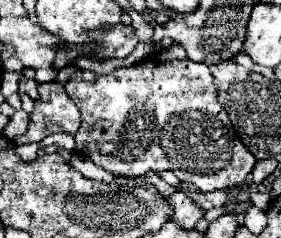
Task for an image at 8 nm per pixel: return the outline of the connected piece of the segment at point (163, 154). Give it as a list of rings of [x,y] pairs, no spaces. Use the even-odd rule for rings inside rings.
[[[173,44],[169,50],[157,50],[145,62],[113,70],[107,76],[77,70],[67,80],[65,90],[81,112],[75,150],[113,174],[141,176],[149,170],[171,170],[181,182],[191,182],[201,192],[213,192],[239,184],[255,166],[255,156],[237,138],[225,108],[217,102],[217,88],[207,64],[189,60],[179,44]]]

